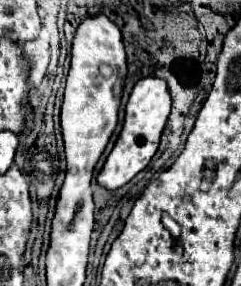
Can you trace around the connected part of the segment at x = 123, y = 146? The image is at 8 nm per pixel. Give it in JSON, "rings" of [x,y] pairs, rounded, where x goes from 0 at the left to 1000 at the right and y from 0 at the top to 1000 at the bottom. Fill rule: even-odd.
{"rings":[[[643,266],[585,273],[535,336],[527,385],[519,385],[519,434],[477,497],[477,517],[461,524],[436,580],[419,587],[419,601],[402,615],[402,636],[427,657],[485,664],[485,657],[519,650],[560,608],[577,608],[618,573],[618,559],[643,545],[643,531],[660,517],[668,462],[685,448],[701,392],[710,392],[710,329],[701,329],[693,287],[668,273],[643,273]]]}

